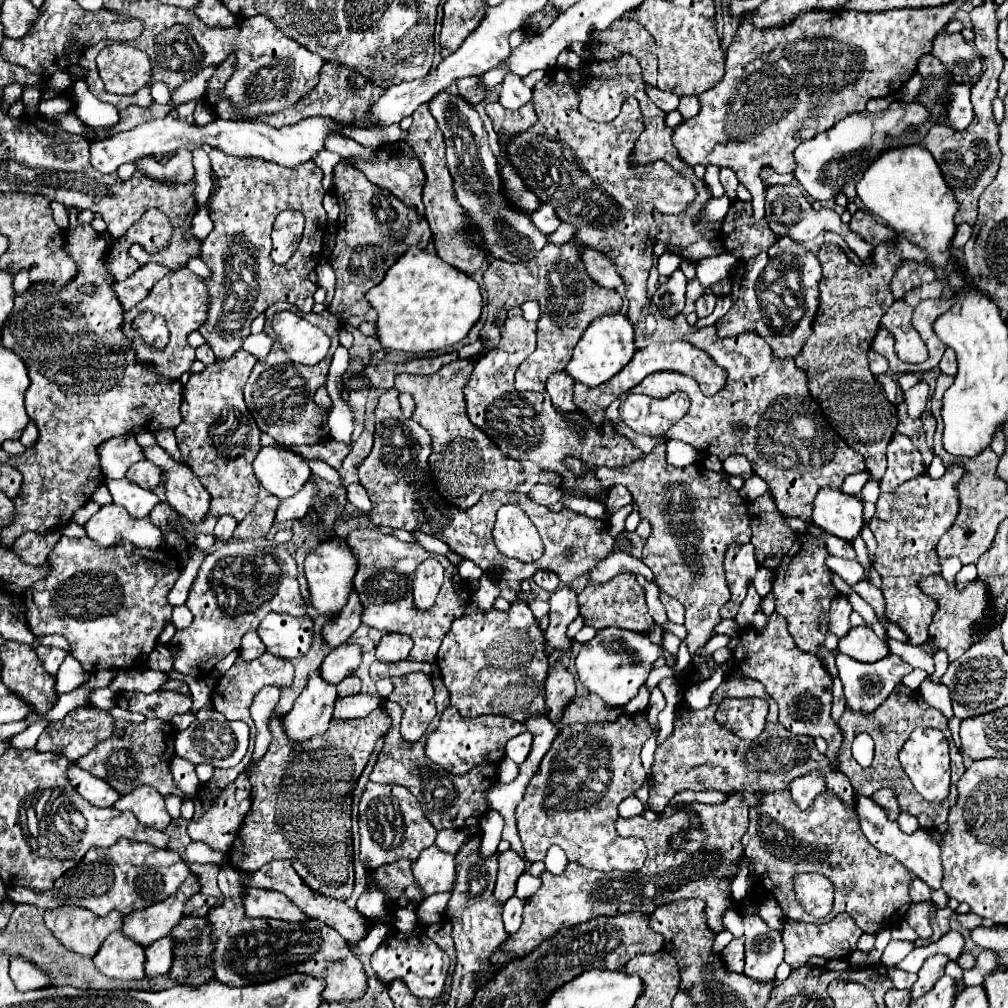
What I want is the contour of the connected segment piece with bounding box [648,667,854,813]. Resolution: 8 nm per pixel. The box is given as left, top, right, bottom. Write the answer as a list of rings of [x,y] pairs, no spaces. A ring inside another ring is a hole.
[[[738,667],[730,669],[726,673],[726,681],[712,693],[710,705],[706,709],[692,709],[684,701],[676,709],[674,715],[674,731],[672,735],[658,745],[654,753],[652,763],[652,791],[650,791],[650,811],[662,813],[664,807],[672,801],[672,797],[680,791],[692,789],[692,791],[704,791],[704,789],[716,789],[722,793],[734,793],[734,791],[778,791],[786,789],[798,775],[808,773],[812,767],[820,769],[826,779],[826,787],[830,793],[838,795],[846,805],[854,807],[854,787],[850,785],[850,779],[842,773],[832,769],[826,755],[822,755],[812,737],[794,735],[788,729],[784,729],[778,723],[778,705],[774,699],[766,693],[766,689],[760,685],[760,681],[754,681],[740,673]],[[747,695],[762,697],[770,705],[770,713],[766,717],[766,729],[754,739],[744,741],[730,733],[728,729],[720,727],[714,719],[720,703],[725,698],[744,698]]]

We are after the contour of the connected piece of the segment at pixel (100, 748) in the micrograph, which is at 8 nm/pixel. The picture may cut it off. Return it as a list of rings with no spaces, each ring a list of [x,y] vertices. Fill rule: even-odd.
[[[118,717],[114,719],[114,733],[106,741],[100,741],[88,755],[80,757],[76,765],[88,773],[94,773],[94,777],[104,779],[120,795],[130,793],[136,785],[152,785],[164,797],[166,795],[186,797],[180,795],[180,789],[176,787],[170,773],[170,763],[164,757],[166,741],[168,741],[166,729],[176,729],[176,727],[172,723],[158,721],[158,719],[146,719],[144,723],[134,723]]]

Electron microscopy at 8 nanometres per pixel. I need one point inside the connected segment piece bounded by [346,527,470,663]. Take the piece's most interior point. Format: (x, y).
(386, 566)

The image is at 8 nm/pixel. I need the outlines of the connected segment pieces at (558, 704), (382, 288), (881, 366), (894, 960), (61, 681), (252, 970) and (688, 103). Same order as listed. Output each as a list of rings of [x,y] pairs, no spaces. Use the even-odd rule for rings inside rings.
[[[556,661],[546,679],[546,709],[548,719],[552,723],[560,723],[562,711],[574,699],[574,695],[576,695],[574,675],[566,669],[564,663]]]
[[[410,249],[392,265],[384,281],[366,295],[378,313],[378,339],[384,347],[408,353],[430,353],[462,341],[478,323],[482,313],[482,293],[478,283],[442,261],[436,253]]]
[[[870,351],[870,353],[868,353],[868,361],[870,361],[870,369],[872,369],[874,375],[882,375],[882,373],[886,373],[886,369],[888,369],[888,361],[886,361],[882,355]]]
[[[891,940],[881,956],[881,962],[886,966],[896,966],[908,953],[915,949],[916,945],[926,945],[926,941],[918,943],[902,940]]]
[[[70,651],[68,657],[64,659],[64,663],[60,665],[58,673],[56,673],[56,697],[60,697],[62,693],[70,693],[76,687],[80,687],[82,683],[86,683],[90,679],[90,673],[86,673],[78,661],[72,659]]]
[[[230,865],[220,869],[218,885],[224,895],[224,903],[212,907],[206,915],[206,921],[212,927],[212,969],[216,981],[242,987],[274,981],[296,971],[318,977],[326,983],[322,991],[324,1001],[352,1001],[360,999],[366,993],[368,983],[360,959],[352,953],[348,943],[326,923],[290,923],[278,919],[246,917],[242,909],[242,889],[246,889],[246,883],[242,875]]]
[[[682,97],[680,99],[680,113],[684,115],[684,119],[696,115],[700,111],[700,101],[698,97]]]

